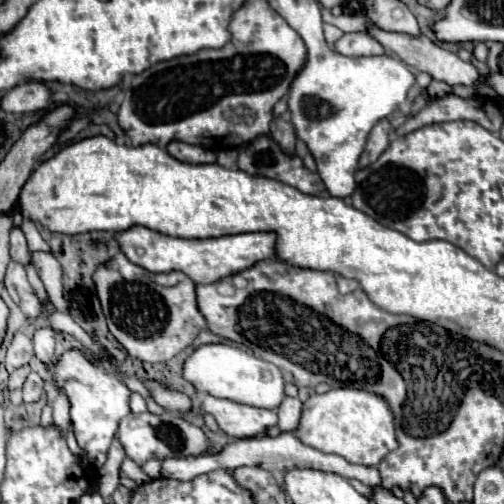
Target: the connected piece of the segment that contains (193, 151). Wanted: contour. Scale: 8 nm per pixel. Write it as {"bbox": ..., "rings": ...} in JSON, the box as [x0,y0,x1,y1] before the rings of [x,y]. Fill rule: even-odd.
{"bbox":[166,141,216,163],"rings":[[[172,141],[168,143],[166,151],[184,163],[214,163],[216,161],[216,153],[204,147],[196,147],[196,145],[188,145],[182,141]]]}

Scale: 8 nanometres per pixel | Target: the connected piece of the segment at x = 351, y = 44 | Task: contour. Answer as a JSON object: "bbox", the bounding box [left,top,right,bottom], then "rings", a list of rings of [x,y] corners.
{"bbox":[334,33,384,57],"rings":[[[346,33],[334,49],[348,57],[362,57],[362,55],[384,55],[384,47],[378,39],[374,39],[370,33]]]}

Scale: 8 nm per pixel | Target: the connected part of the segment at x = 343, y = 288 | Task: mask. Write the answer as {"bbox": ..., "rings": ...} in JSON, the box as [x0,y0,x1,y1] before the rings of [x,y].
{"bbox":[336,275,360,295],"rings":[[[338,275],[336,281],[338,281],[338,291],[340,291],[342,295],[348,295],[348,293],[360,289],[360,283],[358,283],[356,279],[346,279],[346,277],[340,277],[340,275]]]}

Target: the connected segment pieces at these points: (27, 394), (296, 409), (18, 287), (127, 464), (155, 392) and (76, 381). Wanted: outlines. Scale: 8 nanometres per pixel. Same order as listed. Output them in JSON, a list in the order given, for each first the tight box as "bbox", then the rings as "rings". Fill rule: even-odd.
[{"bbox":[22,373,42,403],"rings":[[[30,373],[24,381],[24,387],[22,387],[22,393],[24,393],[24,403],[34,403],[34,401],[40,401],[42,397],[42,379],[38,377],[38,373]]]},{"bbox":[278,397,302,431],"rings":[[[286,397],[278,407],[278,427],[282,431],[296,431],[302,415],[302,401],[296,397]]]},{"bbox":[4,261,42,319],"rings":[[[10,261],[10,277],[4,277],[4,285],[14,299],[14,303],[22,309],[22,313],[30,319],[38,317],[42,313],[40,301],[32,289],[32,285],[26,279],[26,269],[22,263]]]},{"bbox":[120,457,150,485],"rings":[[[128,457],[122,461],[120,475],[134,479],[138,485],[142,485],[142,483],[148,483],[148,481],[150,481],[150,477],[140,469],[140,465],[138,465],[138,463],[134,463],[134,461],[132,461],[132,459],[128,459]]]},{"bbox":[146,381,190,413],"rings":[[[146,381],[146,387],[148,387],[150,395],[154,397],[154,401],[160,403],[166,411],[186,413],[186,411],[190,409],[190,399],[188,399],[184,393],[164,389],[162,385],[158,385],[158,383],[154,383],[154,381]]]},{"bbox":[48,349,130,467],"rings":[[[80,349],[62,353],[56,363],[48,365],[48,371],[58,391],[70,399],[70,419],[78,445],[84,449],[92,467],[102,467],[120,419],[130,413],[130,389],[120,381],[114,369],[98,363],[88,351]]]}]

